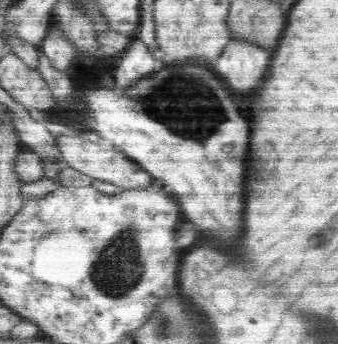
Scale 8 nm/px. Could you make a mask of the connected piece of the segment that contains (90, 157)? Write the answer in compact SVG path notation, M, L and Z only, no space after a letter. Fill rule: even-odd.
M67 135L56 137L56 146L60 150L62 160L70 167L76 169L76 171L89 175L93 179L108 181L108 183L114 183L114 185L123 187L123 189L146 189L146 187L150 187L150 185L158 182L150 173L144 171L138 162L126 156L124 152L113 149L110 146L97 146L77 136L72 137Z

